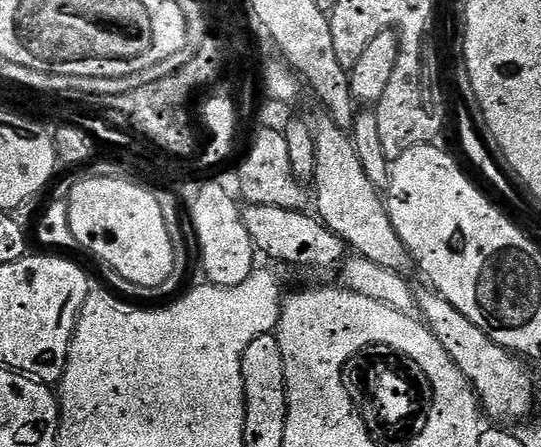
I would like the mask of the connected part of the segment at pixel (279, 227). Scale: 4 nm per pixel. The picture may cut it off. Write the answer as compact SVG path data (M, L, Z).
M247 205L242 210L245 231L249 231L249 239L254 243L256 250L283 265L300 265L303 269L331 269L342 266L349 250L346 243L327 228L318 216L307 214L303 209L286 209L285 207L269 207L268 205Z

